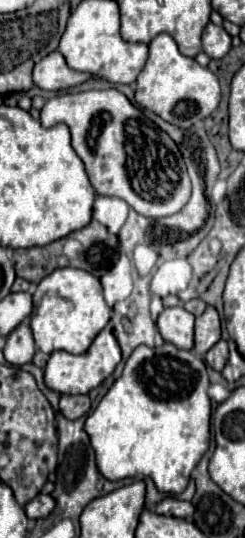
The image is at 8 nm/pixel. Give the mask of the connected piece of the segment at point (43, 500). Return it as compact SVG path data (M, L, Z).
M38 494L36 498L32 498L28 504L26 504L26 516L32 518L32 520L38 520L38 518L46 518L54 508L54 498L48 496L48 494Z

